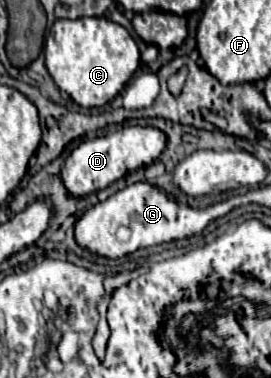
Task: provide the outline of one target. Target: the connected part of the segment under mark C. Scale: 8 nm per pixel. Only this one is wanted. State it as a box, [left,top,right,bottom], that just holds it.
[44,18,140,108]

